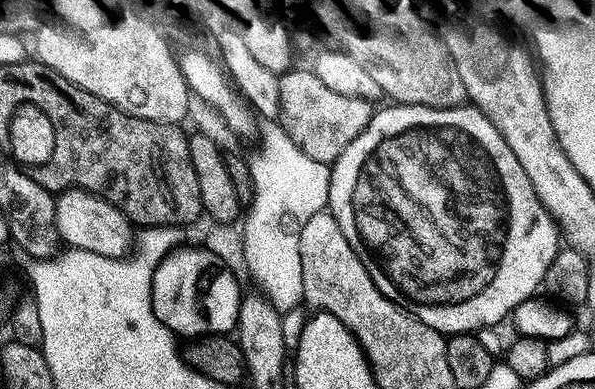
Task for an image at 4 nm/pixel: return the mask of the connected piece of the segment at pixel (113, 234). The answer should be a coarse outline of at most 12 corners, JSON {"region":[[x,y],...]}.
{"region":[[98,194],[56,195],[60,241],[126,257],[135,227]]}

